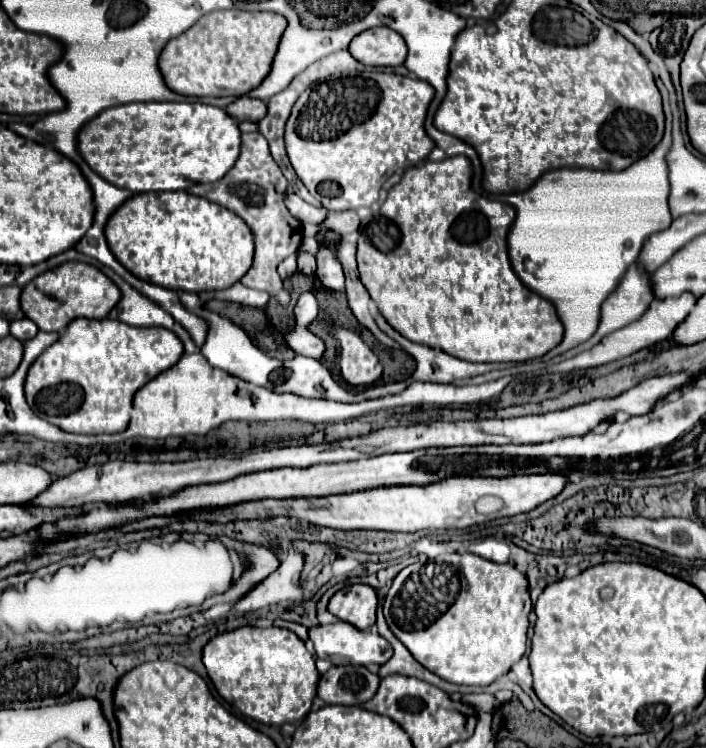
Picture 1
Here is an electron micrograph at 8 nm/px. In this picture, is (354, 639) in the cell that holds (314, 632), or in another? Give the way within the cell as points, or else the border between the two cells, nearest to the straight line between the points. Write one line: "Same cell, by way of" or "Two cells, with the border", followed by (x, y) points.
Same cell, by way of (324, 633)

